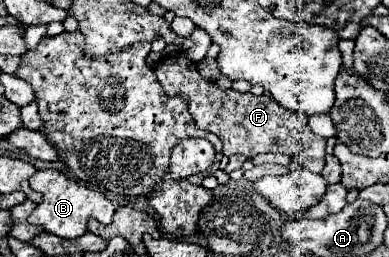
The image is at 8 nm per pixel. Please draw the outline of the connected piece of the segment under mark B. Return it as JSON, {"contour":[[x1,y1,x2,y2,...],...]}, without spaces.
{"contour":[[37,170,29,178,29,184,33,190,43,194,43,202,37,204,37,208,29,214,29,222,43,226,49,234,55,234,59,238,77,238,87,232,89,218,95,218,101,224,111,224,115,206,101,192,79,186,77,182,65,178,59,170]]}

